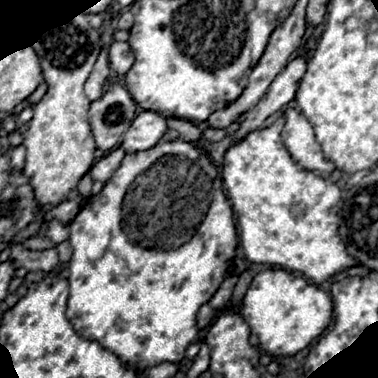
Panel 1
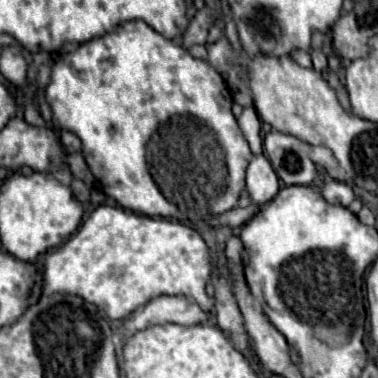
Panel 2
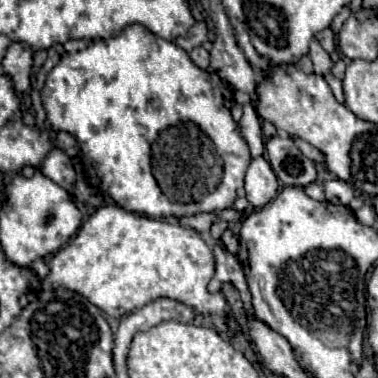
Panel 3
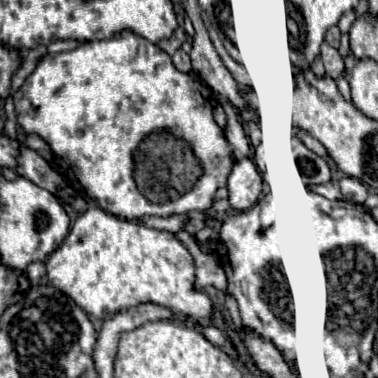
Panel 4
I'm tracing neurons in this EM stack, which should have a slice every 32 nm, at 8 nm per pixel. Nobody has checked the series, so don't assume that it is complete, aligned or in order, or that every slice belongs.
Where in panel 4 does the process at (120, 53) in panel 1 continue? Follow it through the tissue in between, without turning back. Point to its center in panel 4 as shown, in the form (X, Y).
(353, 190)

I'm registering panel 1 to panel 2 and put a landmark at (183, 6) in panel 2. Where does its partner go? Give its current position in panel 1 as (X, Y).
(33, 285)

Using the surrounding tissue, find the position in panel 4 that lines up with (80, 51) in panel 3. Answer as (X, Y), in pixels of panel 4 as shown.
(63, 53)

